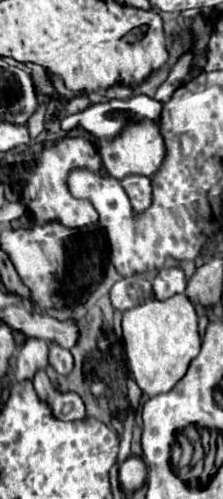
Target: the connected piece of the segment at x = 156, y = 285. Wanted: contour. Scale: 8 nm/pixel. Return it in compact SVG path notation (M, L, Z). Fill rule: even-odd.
M161 269L153 281L153 293L157 299L169 299L185 291L185 275L181 269Z

